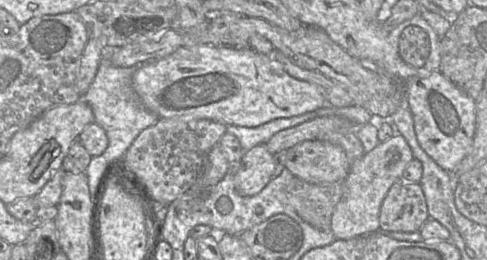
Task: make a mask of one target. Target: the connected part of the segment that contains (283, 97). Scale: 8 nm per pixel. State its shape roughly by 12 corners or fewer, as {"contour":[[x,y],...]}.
{"contour":[[181,48],[137,67],[159,118],[257,127],[326,105],[250,48]]}

